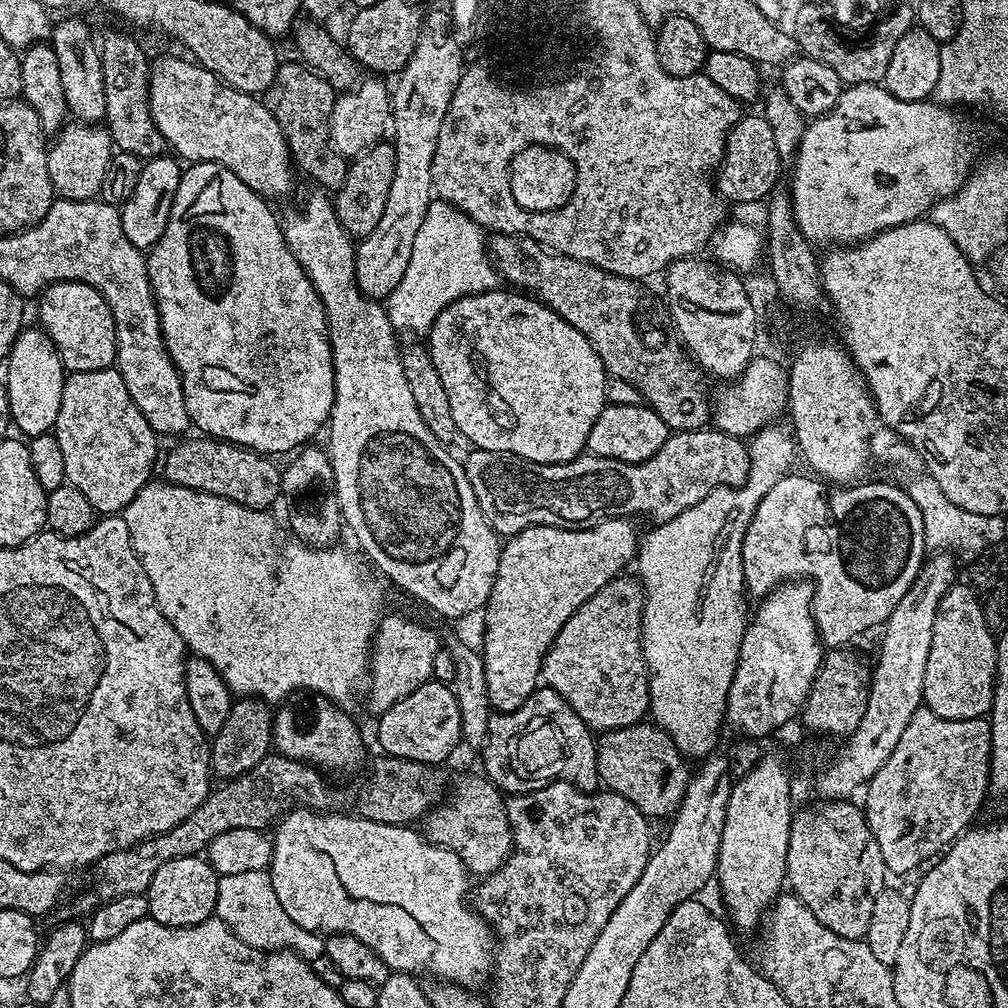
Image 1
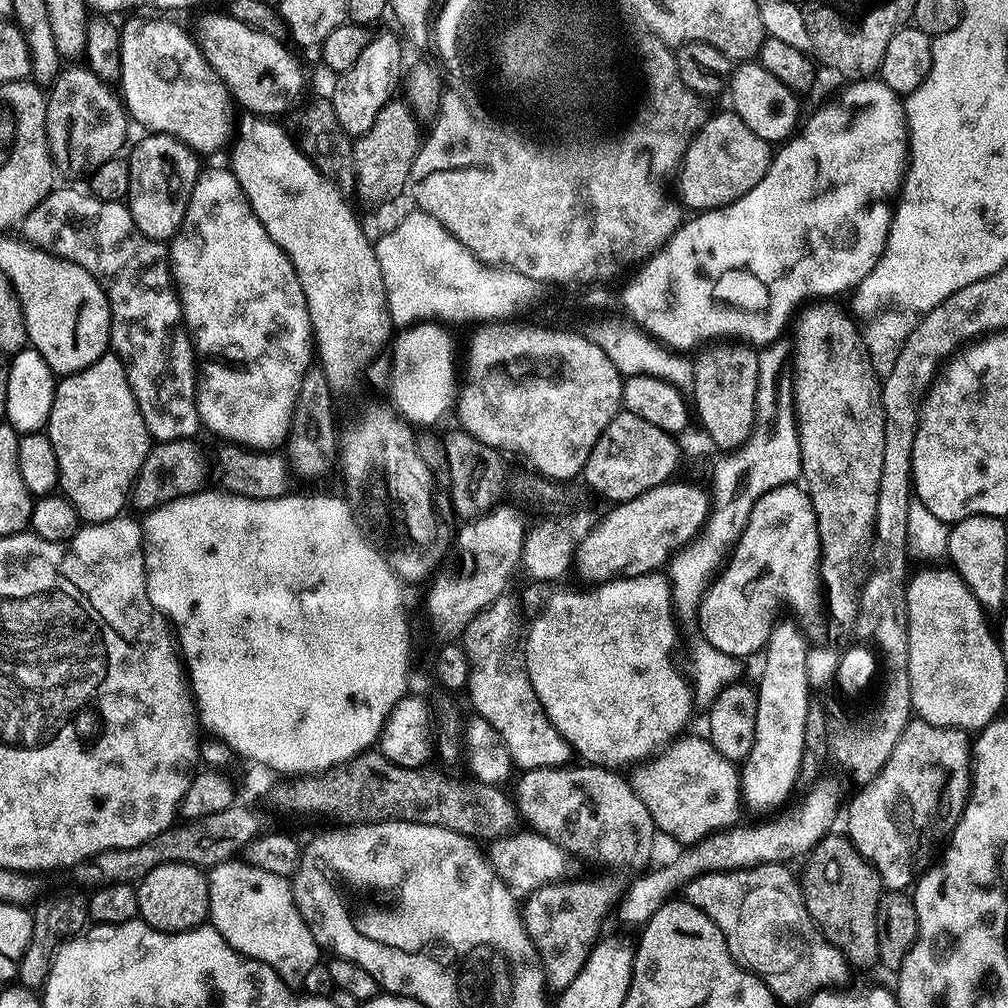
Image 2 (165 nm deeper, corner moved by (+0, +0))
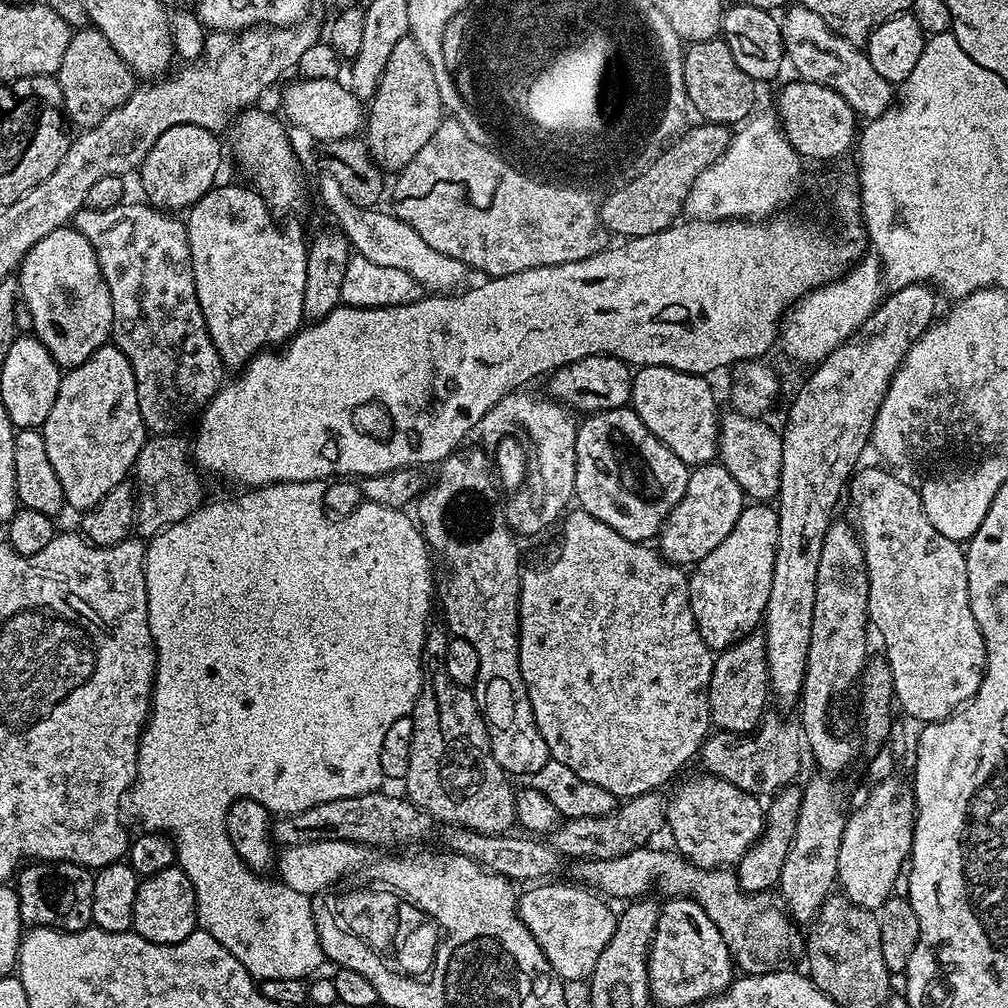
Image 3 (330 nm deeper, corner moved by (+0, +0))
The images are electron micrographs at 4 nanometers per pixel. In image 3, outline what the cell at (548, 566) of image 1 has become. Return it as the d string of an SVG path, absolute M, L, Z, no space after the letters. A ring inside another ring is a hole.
M719 462L697 464L689 471L686 494L682 494L682 502L678 502L678 506L674 506L674 510L670 510L670 514L664 519L658 537L658 551L669 564L695 566L702 558L706 558L706 554L710 554L710 550L714 550L714 546L726 539L726 534L734 530L734 522L738 522L745 510L744 491L742 486L738 486L738 482L734 482L730 470L726 470Z

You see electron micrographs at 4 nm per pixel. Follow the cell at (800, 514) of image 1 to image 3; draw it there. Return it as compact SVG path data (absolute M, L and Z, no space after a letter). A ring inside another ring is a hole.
M752 502L734 522L734 530L726 534L726 539L706 558L702 558L691 569L688 576L688 593L690 606L694 614L694 622L706 642L706 646L713 650L729 648L735 640L741 640L750 632L757 631L763 621L766 602L770 598L770 582L774 574L774 558L778 550L778 514L776 508L768 502Z

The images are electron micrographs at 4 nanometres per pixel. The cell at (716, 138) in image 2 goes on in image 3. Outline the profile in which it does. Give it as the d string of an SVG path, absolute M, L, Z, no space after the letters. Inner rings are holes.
M700 122L697 125L697 128L689 127L675 143L665 148L662 155L638 178L634 178L629 184L623 184L620 188L609 192L601 201L599 204L600 222L611 235L613 232L614 235L620 236L616 238L631 238L645 236L646 234L658 234L662 230L671 228L681 219L684 204L688 200L688 195L696 179L728 149L728 144L733 138L733 133L723 124Z

